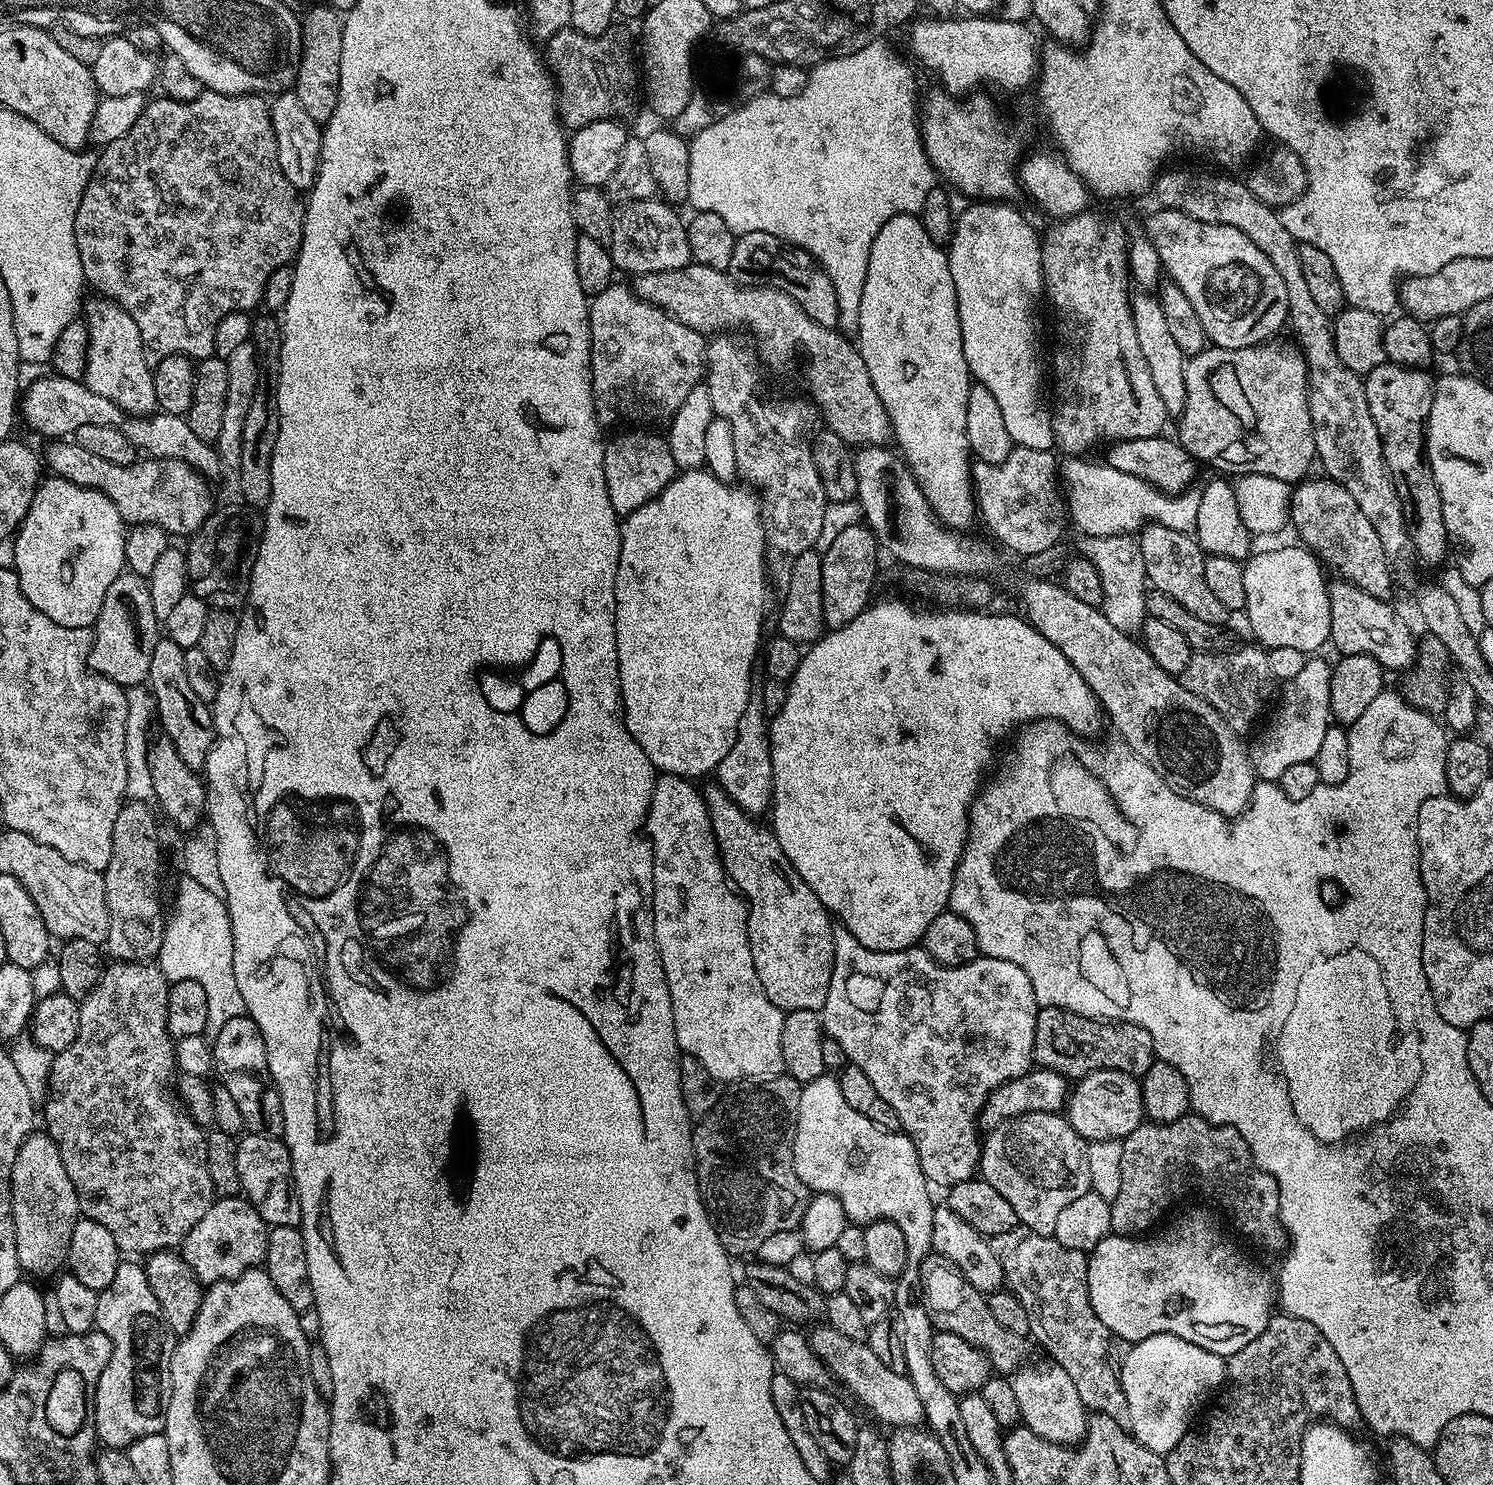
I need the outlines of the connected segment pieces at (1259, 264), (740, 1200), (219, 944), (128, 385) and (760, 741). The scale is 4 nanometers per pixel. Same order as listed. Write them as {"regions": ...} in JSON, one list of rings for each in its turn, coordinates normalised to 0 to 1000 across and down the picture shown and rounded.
{"regions":[[[[777,140],[775,143],[772,151],[768,152],[768,157],[772,164],[774,164],[775,170],[779,178],[779,182],[782,186],[783,185],[785,185],[783,187],[790,193],[792,198],[794,198],[794,201],[797,201],[797,203],[800,203],[800,209],[802,209],[802,214],[805,214],[805,220],[808,220],[808,225],[810,227],[811,231],[815,234],[837,234],[841,232],[851,230],[854,227],[852,226],[857,220],[861,220],[863,215],[861,190],[859,190],[859,185],[856,185],[856,182],[853,182],[853,176],[851,176],[851,174],[848,174],[848,171],[845,171],[845,168],[843,168],[843,166],[840,166],[840,163],[837,163],[837,160],[835,160],[835,158],[832,158],[832,155],[827,155],[827,152],[818,152],[813,149],[802,149],[802,147],[797,147],[786,140]]],[[[527,723],[519,725],[518,727],[502,727],[500,729],[493,729],[490,733],[483,737],[482,741],[472,752],[468,752],[463,764],[463,776],[466,780],[466,795],[469,799],[469,805],[472,807],[472,813],[474,816],[478,824],[480,826],[480,830],[484,836],[484,839],[491,846],[506,844],[508,839],[513,836],[513,834],[516,834],[518,831],[521,831],[523,828],[535,828],[537,820],[540,818],[540,812],[543,807],[541,799],[534,793],[532,788],[532,766],[533,766],[533,756],[534,756],[534,742],[536,741],[537,730]]],[[[121,591],[115,615],[112,618],[110,634],[107,638],[106,651],[114,661],[131,660],[138,667],[138,696],[144,699],[154,686],[164,684],[162,669],[157,659],[157,634],[153,610],[149,603],[141,602],[133,594]]],[[[60,201],[55,207],[59,220],[59,243],[56,257],[63,265],[74,268],[74,271],[78,272],[86,280],[101,280],[105,277],[103,255],[96,238],[92,217],[90,217],[78,203],[64,201]]],[[[508,471],[501,472],[500,478],[494,486],[494,494],[492,497],[492,502],[489,502],[489,508],[484,510],[484,513],[478,521],[479,527],[490,539],[502,549],[511,550],[517,543],[517,511],[516,510],[516,499],[514,499],[515,483],[512,481],[512,476]]]]}

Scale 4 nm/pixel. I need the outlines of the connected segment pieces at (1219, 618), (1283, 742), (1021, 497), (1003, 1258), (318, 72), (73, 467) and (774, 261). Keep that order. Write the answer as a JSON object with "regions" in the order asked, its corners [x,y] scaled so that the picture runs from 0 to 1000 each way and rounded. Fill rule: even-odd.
{"regions":[[[[770,352],[764,356],[762,358],[765,376],[768,378],[768,391],[775,399],[785,401],[786,405],[792,405],[797,413],[805,416],[805,419],[820,420],[823,417],[824,413],[816,403],[813,403],[810,395],[808,395],[806,386],[807,372],[804,370],[798,360],[790,359],[782,354]],[[772,393],[772,394],[772,394]],[[774,395],[774,396],[773,396]]],[[[879,442],[874,444],[872,451],[867,456],[859,460],[859,463],[856,474],[847,489],[845,494],[843,496],[839,504],[837,503],[837,512],[839,514],[839,519],[847,527],[857,526],[859,519],[867,514],[880,513],[886,498],[888,497],[888,492],[891,490],[892,484],[891,479],[891,457],[892,449],[890,445],[887,445],[884,442]]],[[[678,301],[678,305],[671,311],[664,312],[654,310],[650,313],[651,331],[654,332],[656,349],[658,353],[659,350],[660,354],[664,358],[664,363],[668,367],[673,366],[676,371],[681,372],[683,376],[688,376],[691,373],[698,372],[698,370],[703,370],[703,368],[710,365],[713,361],[714,339],[711,336],[711,326],[709,323],[709,310],[705,306],[704,304]]],[[[682,826],[674,831],[664,833],[666,847],[671,850],[672,865],[687,879],[690,900],[703,910],[704,918],[711,920],[719,930],[722,941],[725,941],[729,952],[737,951],[746,958],[756,959],[754,939],[746,919],[742,916],[742,894],[733,885],[727,863],[728,845],[711,839],[707,833],[689,830]]],[[[219,2],[209,5],[202,11],[202,28],[201,42],[197,49],[197,61],[200,69],[205,71],[208,79],[216,85],[226,71],[226,58],[229,44],[229,15],[228,9]]],[[[38,295],[33,299],[35,300],[28,304],[28,310],[31,317],[34,320],[40,321],[42,323],[49,323],[50,326],[56,329],[63,329],[72,333],[74,338],[76,338],[76,341],[79,341],[79,346],[82,346],[84,354],[103,353],[116,362],[126,362],[138,352],[143,344],[142,331],[139,329],[140,324],[125,311],[92,308],[89,312],[80,312],[79,311],[71,311],[71,308],[58,303],[58,300],[52,299],[48,295]]],[[[496,156],[493,160],[492,174],[489,174],[488,183],[495,191],[503,191],[504,194],[523,194],[536,204],[537,209],[540,209],[545,217],[554,221],[562,219],[561,198],[559,195],[559,190],[556,190],[552,181],[544,174],[542,170],[528,168],[518,158]]]]}

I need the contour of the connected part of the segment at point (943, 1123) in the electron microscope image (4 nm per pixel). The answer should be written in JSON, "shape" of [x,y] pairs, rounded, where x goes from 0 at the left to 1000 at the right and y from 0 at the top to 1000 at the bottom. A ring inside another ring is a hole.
{"shape":[[[564,624],[558,627],[559,632],[559,653],[556,659],[556,669],[553,669],[553,675],[551,679],[552,688],[552,697],[558,700],[566,707],[567,716],[575,718],[575,721],[580,723],[585,734],[596,742],[599,750],[601,750],[601,756],[605,764],[612,769],[612,774],[615,774],[615,782],[618,785],[622,798],[632,797],[637,799],[645,795],[652,794],[654,791],[656,782],[658,765],[655,762],[655,752],[660,739],[668,731],[687,723],[692,719],[691,708],[693,707],[693,691],[695,677],[693,672],[693,664],[690,664],[690,659],[687,659],[687,653],[685,651],[679,651],[679,648],[671,648],[668,645],[656,644],[649,649],[640,649],[638,652],[634,652],[623,645],[618,638],[608,638],[603,641],[589,641],[583,640],[572,632]]]}

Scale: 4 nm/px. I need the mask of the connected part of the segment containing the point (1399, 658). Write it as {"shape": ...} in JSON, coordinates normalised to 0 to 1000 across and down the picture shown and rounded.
{"shape":[[[893,390],[889,393],[891,404],[891,434],[896,436],[896,440],[901,442],[915,440],[920,442],[928,451],[938,450],[942,451],[950,444],[950,431],[943,424],[943,420],[934,412],[929,404],[924,404],[909,393],[903,391]]]}

